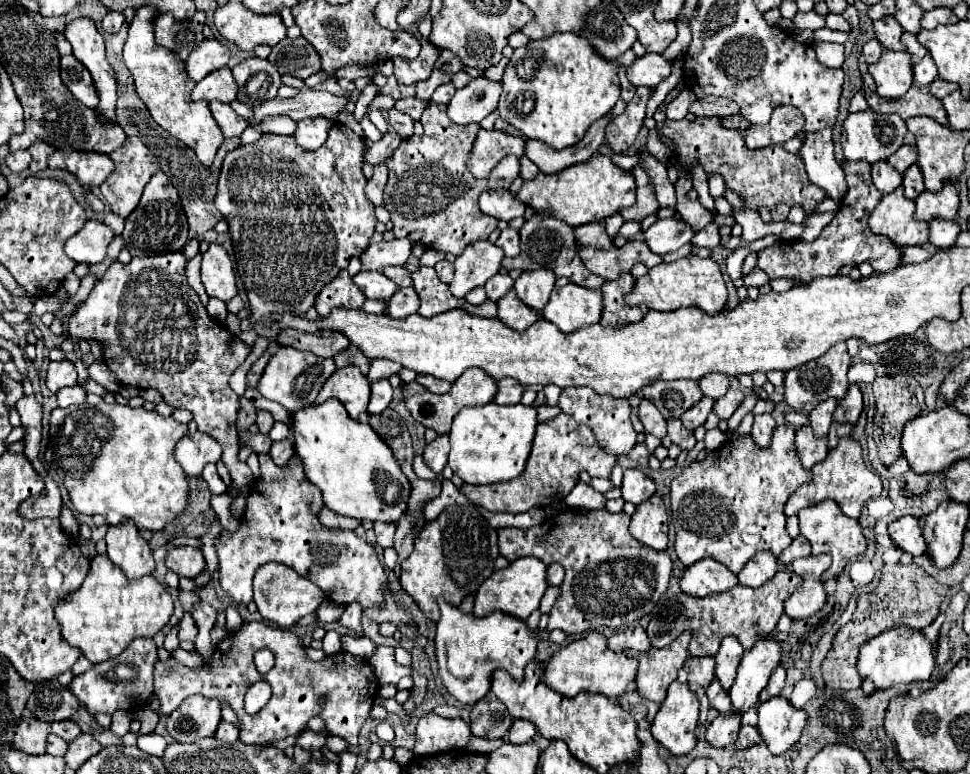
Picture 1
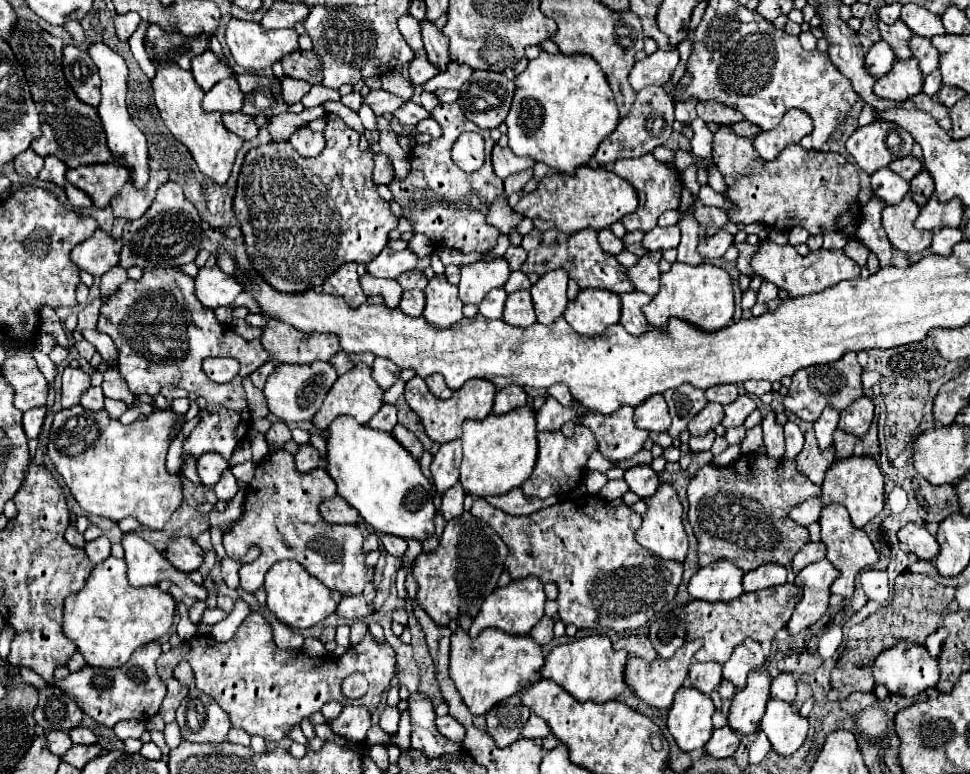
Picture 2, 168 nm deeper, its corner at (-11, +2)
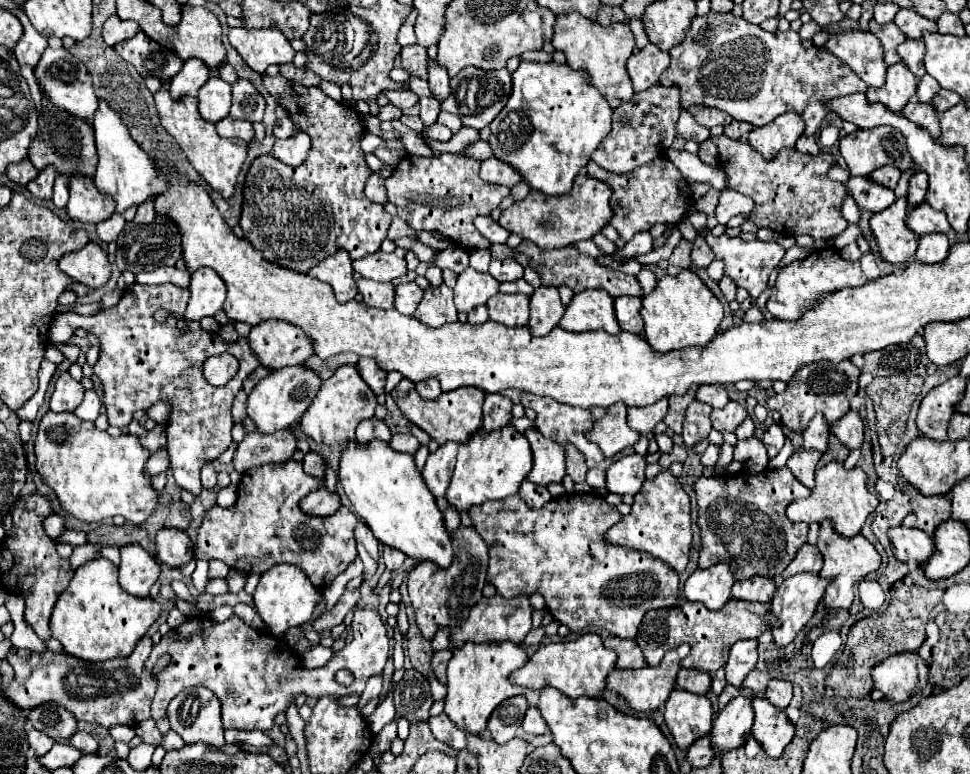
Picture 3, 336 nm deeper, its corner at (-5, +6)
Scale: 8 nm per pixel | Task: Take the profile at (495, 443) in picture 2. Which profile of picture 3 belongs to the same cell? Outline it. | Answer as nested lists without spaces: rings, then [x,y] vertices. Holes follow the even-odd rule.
[[[510,424],[494,432],[474,432],[468,442],[458,446],[456,468],[446,492],[446,500],[458,510],[468,510],[472,504],[486,500],[504,500],[518,492],[520,482],[532,468],[532,450],[524,434]]]

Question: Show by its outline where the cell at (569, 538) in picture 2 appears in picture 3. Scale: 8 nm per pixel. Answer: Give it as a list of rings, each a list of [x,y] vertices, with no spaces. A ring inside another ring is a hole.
[[[564,494],[550,500],[540,510],[528,508],[518,496],[510,496],[506,500],[478,504],[478,508],[472,508],[468,516],[478,534],[490,546],[488,582],[492,580],[496,592],[504,598],[512,598],[520,594],[534,594],[538,590],[546,598],[546,608],[550,614],[560,624],[566,624],[574,634],[594,626],[604,628],[618,638],[634,638],[648,610],[678,604],[678,574],[670,572],[662,560],[646,552],[606,544],[606,532],[618,520],[622,520],[622,516],[612,504],[600,498],[600,494]]]

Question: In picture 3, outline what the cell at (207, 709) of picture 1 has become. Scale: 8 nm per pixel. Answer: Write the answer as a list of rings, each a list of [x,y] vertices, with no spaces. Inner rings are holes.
[[[186,688],[168,706],[168,720],[174,732],[186,742],[224,746],[220,700],[208,688]]]

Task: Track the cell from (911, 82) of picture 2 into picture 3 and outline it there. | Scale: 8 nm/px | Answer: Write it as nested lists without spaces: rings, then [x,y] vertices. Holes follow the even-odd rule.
[[[892,64],[888,66],[886,82],[882,88],[868,88],[866,98],[870,102],[882,102],[892,112],[900,112],[908,100],[916,94],[916,76],[906,68],[906,64]]]

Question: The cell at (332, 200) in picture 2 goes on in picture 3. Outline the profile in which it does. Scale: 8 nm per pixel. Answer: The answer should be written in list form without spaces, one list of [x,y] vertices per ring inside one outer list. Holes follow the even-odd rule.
[[[280,74],[274,78],[264,76],[264,86],[276,98],[276,104],[287,109],[291,120],[293,113],[293,119],[299,124],[296,125],[298,129],[310,134],[312,152],[306,162],[296,168],[274,160],[272,154],[262,154],[250,164],[244,180],[244,206],[240,216],[240,228],[244,230],[244,238],[256,250],[260,250],[268,262],[302,274],[310,272],[314,264],[334,254],[336,250],[346,250],[352,260],[376,252],[390,228],[390,214],[384,210],[382,204],[366,200],[364,194],[364,182],[372,170],[364,162],[364,152],[360,148],[360,140],[366,134],[360,114],[352,106],[338,104],[320,88],[292,84]]]

